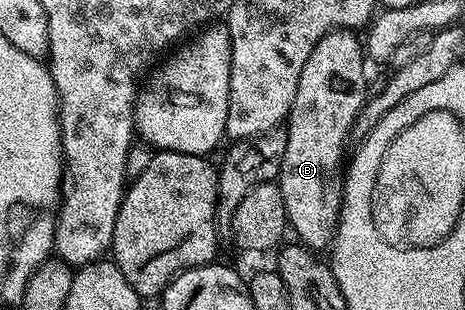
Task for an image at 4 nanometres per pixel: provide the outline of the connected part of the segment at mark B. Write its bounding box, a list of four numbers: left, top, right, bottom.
[277,30,368,252]

